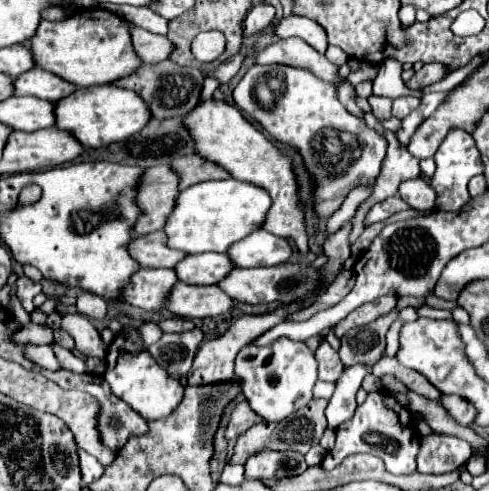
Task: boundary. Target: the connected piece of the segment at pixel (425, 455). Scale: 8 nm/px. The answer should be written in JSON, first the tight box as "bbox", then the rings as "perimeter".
{"bbox":[418,433,472,475],"perimeter":[[[432,433],[424,437],[424,443],[418,455],[418,471],[430,473],[430,475],[450,473],[458,469],[462,463],[466,463],[470,455],[472,455],[470,443],[458,437]]]}

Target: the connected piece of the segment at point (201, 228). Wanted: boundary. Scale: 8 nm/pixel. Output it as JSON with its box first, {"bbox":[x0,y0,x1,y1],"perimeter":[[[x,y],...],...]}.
{"bbox":[164,179,272,255],"perimeter":[[[238,179],[192,185],[178,195],[176,207],[164,227],[164,233],[168,235],[168,247],[186,251],[188,255],[206,251],[226,253],[220,249],[228,249],[232,243],[248,237],[252,231],[262,229],[270,205],[272,199],[264,189]]]}

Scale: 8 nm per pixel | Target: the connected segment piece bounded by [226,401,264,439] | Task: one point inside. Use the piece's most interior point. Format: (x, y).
(243, 417)

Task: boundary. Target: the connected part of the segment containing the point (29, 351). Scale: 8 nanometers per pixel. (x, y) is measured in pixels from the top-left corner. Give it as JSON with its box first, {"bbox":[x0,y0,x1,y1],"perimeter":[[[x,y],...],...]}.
{"bbox":[26,343,62,371],"perimeter":[[[30,343],[30,345],[26,345],[26,357],[30,361],[34,361],[42,369],[48,369],[48,371],[62,369],[62,365],[56,359],[56,355],[54,355],[54,351],[52,351],[50,345],[32,345]]]}

